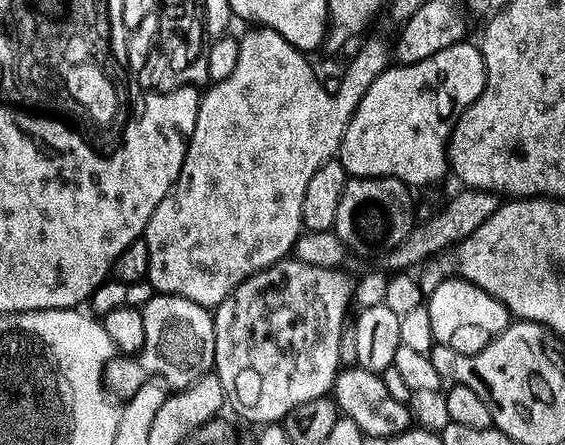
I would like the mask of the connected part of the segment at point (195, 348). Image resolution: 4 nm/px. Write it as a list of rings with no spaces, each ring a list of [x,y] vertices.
[[[152,295],[141,306],[145,319],[145,343],[137,355],[119,355],[114,361],[103,366],[104,386],[116,398],[126,399],[135,394],[147,381],[158,379],[167,386],[168,390],[184,389],[197,379],[215,368],[215,318],[208,310],[184,297],[169,297],[166,295]]]

